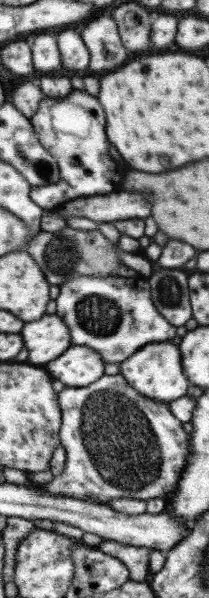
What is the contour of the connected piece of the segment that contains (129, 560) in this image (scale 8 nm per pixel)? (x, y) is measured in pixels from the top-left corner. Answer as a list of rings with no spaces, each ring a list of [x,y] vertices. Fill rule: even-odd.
[[[103,539],[96,548],[104,551],[104,554],[119,559],[127,568],[130,581],[144,582],[146,574],[150,572],[148,566],[150,550],[147,548],[118,544],[113,540],[106,539]]]

